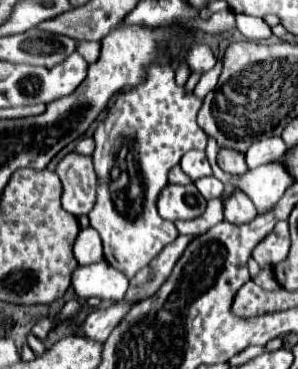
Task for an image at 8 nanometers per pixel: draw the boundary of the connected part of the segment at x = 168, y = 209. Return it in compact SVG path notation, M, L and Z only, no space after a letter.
M193 183L189 185L165 185L157 201L159 215L169 221L195 219L205 211L205 199Z

